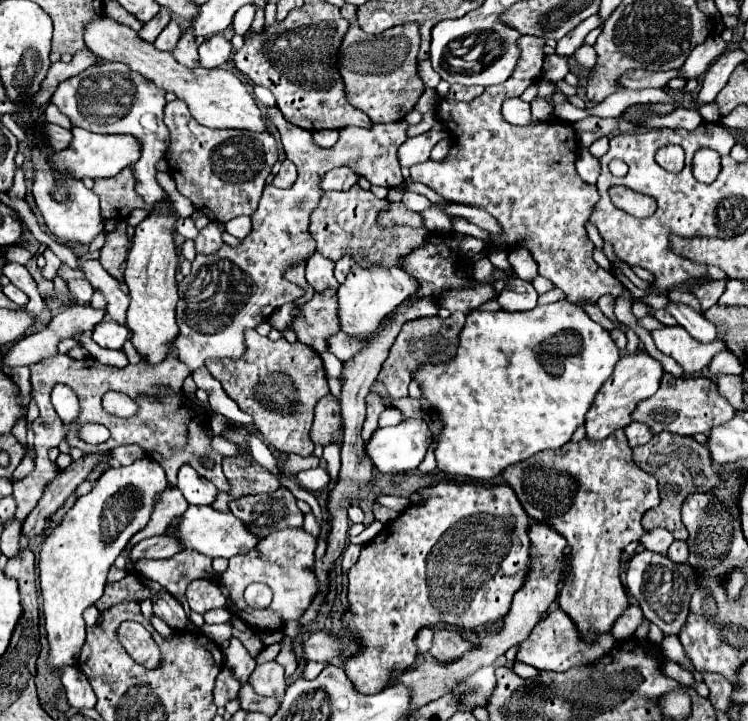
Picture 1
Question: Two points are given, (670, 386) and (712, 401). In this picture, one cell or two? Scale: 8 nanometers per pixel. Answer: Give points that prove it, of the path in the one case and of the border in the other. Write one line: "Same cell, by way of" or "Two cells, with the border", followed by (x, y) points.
Same cell, by way of (689, 395)

